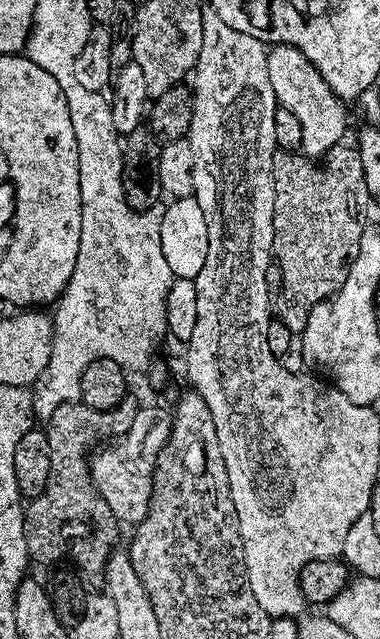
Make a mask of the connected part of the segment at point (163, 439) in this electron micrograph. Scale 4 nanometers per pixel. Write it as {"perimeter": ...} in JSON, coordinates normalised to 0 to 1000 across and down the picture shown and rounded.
{"perimeter":[[[376,637],[358,642],[350,665],[311,690],[263,698],[237,714],[239,754],[316,820],[363,822],[397,795],[397,767],[408,762],[408,723],[450,682],[455,649],[429,637]]]}

